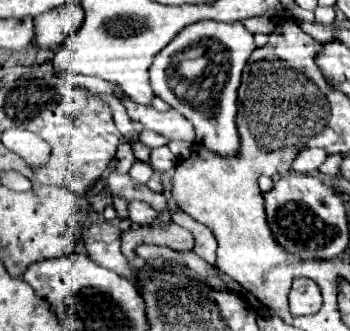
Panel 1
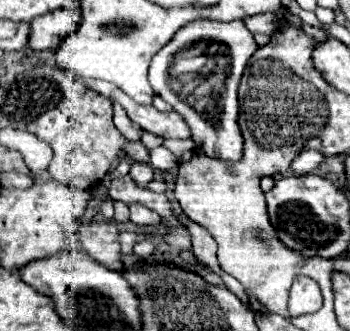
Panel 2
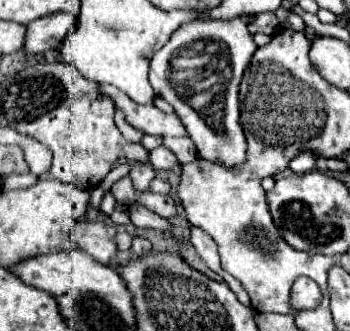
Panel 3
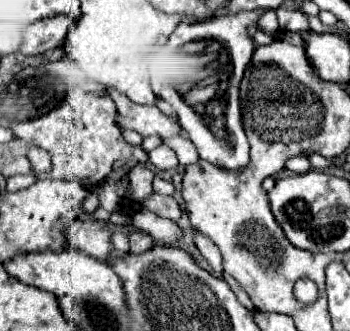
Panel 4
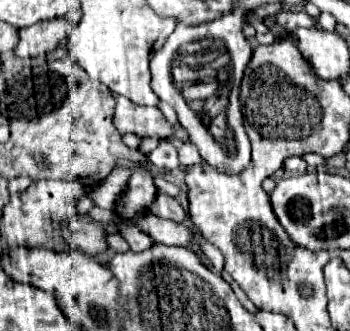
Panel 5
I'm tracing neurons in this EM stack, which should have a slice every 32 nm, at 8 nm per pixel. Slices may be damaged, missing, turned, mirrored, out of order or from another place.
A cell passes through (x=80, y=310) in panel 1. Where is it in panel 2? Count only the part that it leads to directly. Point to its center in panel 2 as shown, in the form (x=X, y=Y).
(x=97, y=303)

